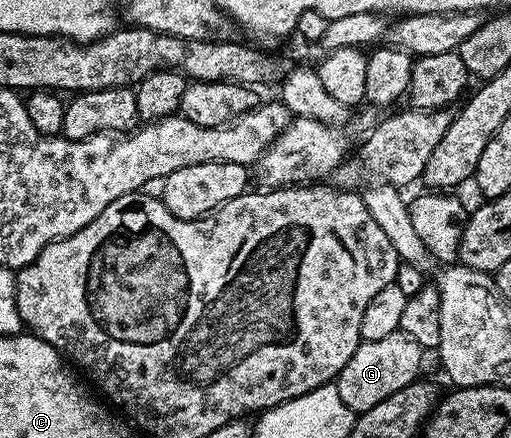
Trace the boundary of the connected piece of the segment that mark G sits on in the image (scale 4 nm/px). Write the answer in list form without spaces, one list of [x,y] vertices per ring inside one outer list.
[[[399,330],[386,334],[386,338],[378,338],[378,342],[361,342],[358,350],[354,350],[354,358],[342,366],[334,381],[338,394],[342,394],[342,402],[357,414],[370,410],[370,406],[378,406],[382,398],[390,398],[390,394],[402,390],[421,375],[420,356],[422,349],[418,342]]]

